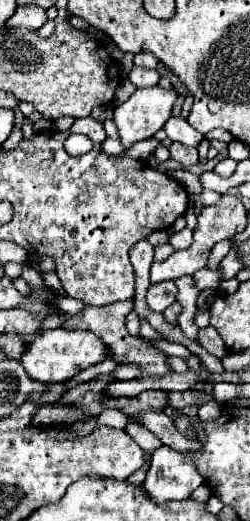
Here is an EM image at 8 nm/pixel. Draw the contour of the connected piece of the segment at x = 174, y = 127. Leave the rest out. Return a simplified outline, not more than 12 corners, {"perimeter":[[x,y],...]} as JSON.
{"perimeter":[[169,118],[171,142],[199,146],[203,136],[183,118]]}

